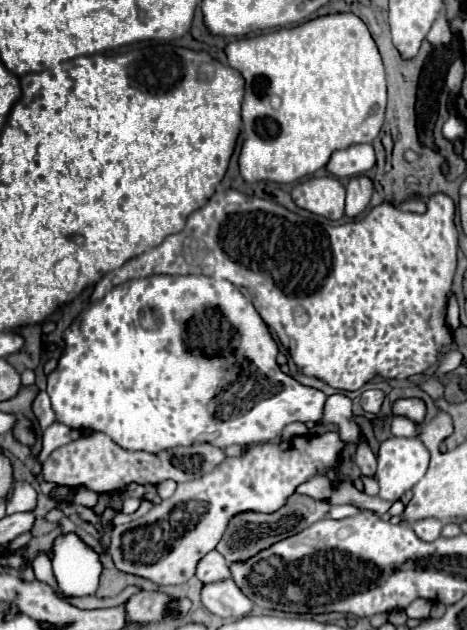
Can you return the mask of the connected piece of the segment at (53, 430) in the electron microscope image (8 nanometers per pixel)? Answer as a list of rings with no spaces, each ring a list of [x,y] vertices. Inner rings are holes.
[[[54,422],[52,426],[48,426],[42,434],[42,450],[38,456],[32,456],[34,462],[44,462],[50,452],[54,452],[54,448],[62,446],[62,444],[68,444],[70,440],[76,440],[80,436],[78,430],[72,430],[72,428],[66,428],[64,424],[58,424]]]

